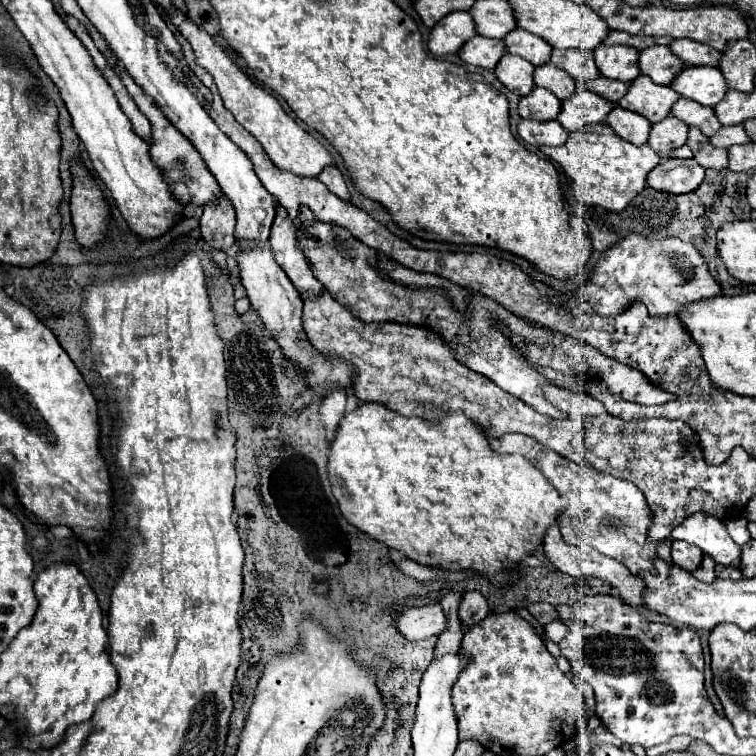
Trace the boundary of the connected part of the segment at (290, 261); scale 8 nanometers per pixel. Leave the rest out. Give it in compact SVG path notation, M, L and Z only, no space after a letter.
M276 205L276 219L274 219L272 233L270 233L270 249L272 249L274 261L286 271L286 275L290 277L290 281L294 283L298 293L310 291L314 295L320 295L324 291L324 287L312 275L312 269L310 269L306 257L302 255L302 251L298 251L300 249L298 243L296 241L292 243L294 229L296 229L296 225L292 223L292 219L284 211L284 207Z

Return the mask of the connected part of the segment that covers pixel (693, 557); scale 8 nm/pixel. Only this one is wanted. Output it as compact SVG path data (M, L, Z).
M672 541L672 561L682 567L684 571L696 571L702 563L702 551L698 551L698 547L690 547L690 543L682 543L682 541Z

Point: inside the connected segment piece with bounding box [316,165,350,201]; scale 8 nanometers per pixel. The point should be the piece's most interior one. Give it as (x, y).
(331, 177)

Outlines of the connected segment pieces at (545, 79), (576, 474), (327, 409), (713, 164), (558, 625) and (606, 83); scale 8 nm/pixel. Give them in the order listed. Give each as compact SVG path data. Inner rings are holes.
M546 63L546 65L540 65L534 69L534 85L550 89L560 101L568 99L576 89L576 81L570 79L570 75L566 75L566 71L554 67L552 63Z
M512 433L500 439L490 439L490 447L496 453L524 455L560 491L560 495L568 499L568 509L558 519L558 527L566 543L590 545L602 555L612 557L622 565L626 565L632 575L638 575L640 571L654 571L654 559L658 559L656 547L660 545L660 541L646 543L646 531L652 523L652 515L642 491L634 483L610 475L602 475L600 471L594 471L594 467L586 467L586 463L578 465L542 447L540 443L534 443L534 439L526 435ZM604 519L608 519L612 525L604 527L602 525Z
M332 391L328 397L324 397L322 407L318 409L322 425L326 427L326 443L330 445L330 439L334 439L334 429L338 429L338 423L342 415L346 413L346 393L344 391Z
M690 127L686 145L692 149L698 165L706 169L724 169L728 165L728 151L712 147L708 137L702 135L702 131L698 131L696 127Z
M552 621L550 625L546 625L546 627L544 627L544 631L546 631L546 639L548 639L548 641L560 643L560 641L566 637L568 627L566 627L562 621Z
M598 77L598 79L592 79L588 83L584 83L586 89L590 89L592 93L608 99L610 103L618 103L626 91L628 91L628 85L622 83L622 81L614 81L614 79L606 79L606 77Z

